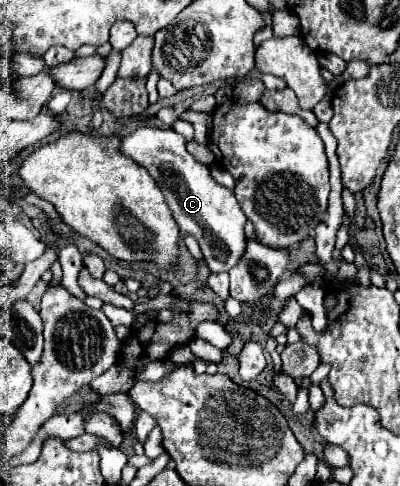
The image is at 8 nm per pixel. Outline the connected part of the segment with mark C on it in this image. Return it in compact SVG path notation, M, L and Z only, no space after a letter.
M142 126L132 134L124 136L122 152L140 166L144 166L156 180L156 184L162 188L162 194L172 210L176 224L182 232L188 232L198 240L208 268L214 272L228 272L234 262L240 260L246 248L246 216L234 192L220 186L210 176L210 168L206 164L196 162L186 152L186 140L176 140L176 132L172 128L162 130Z

